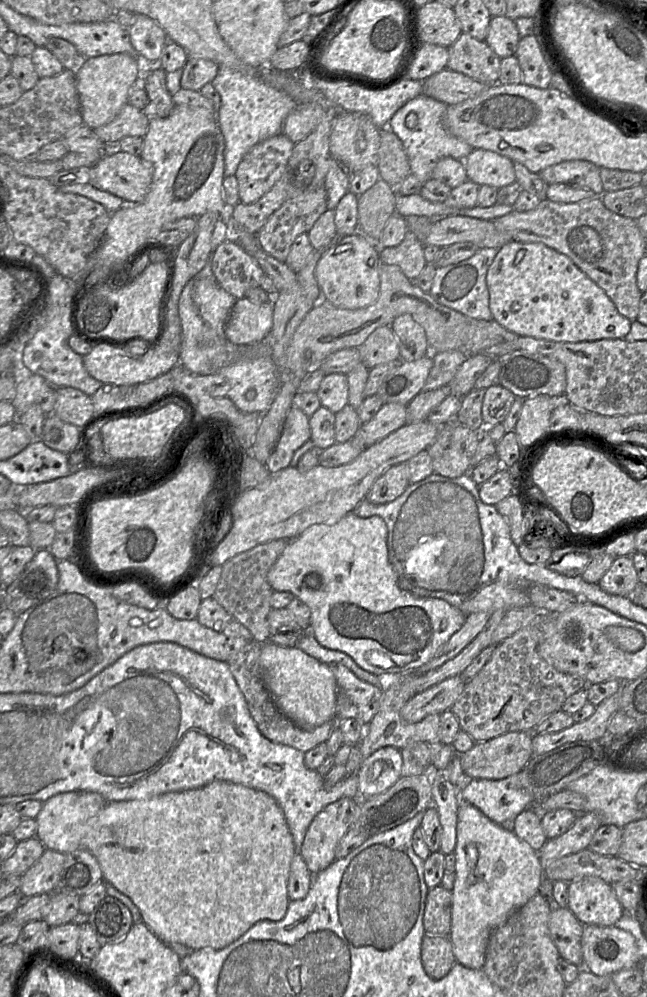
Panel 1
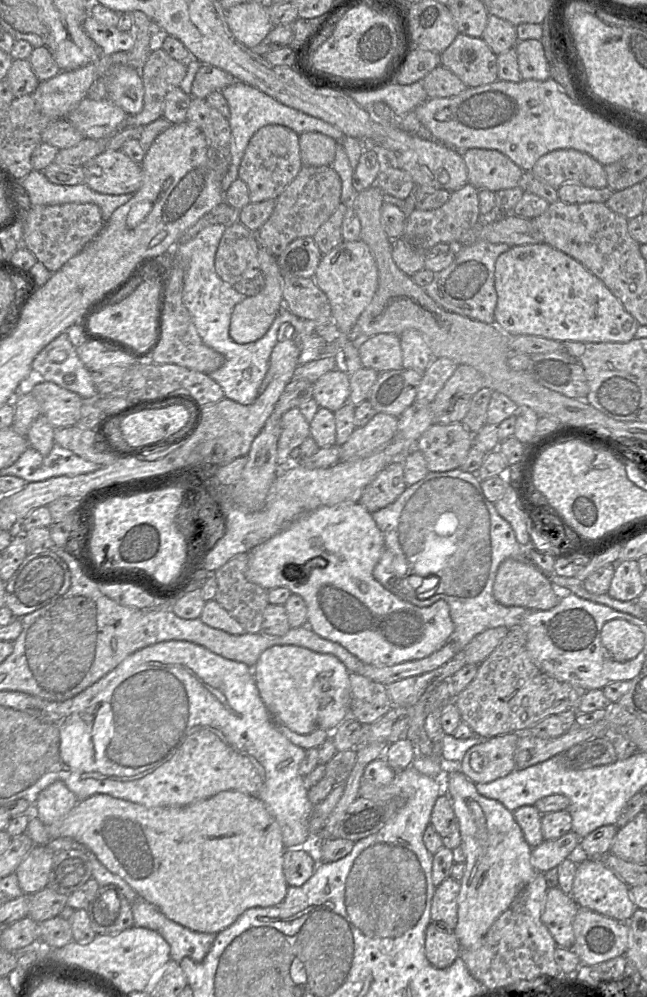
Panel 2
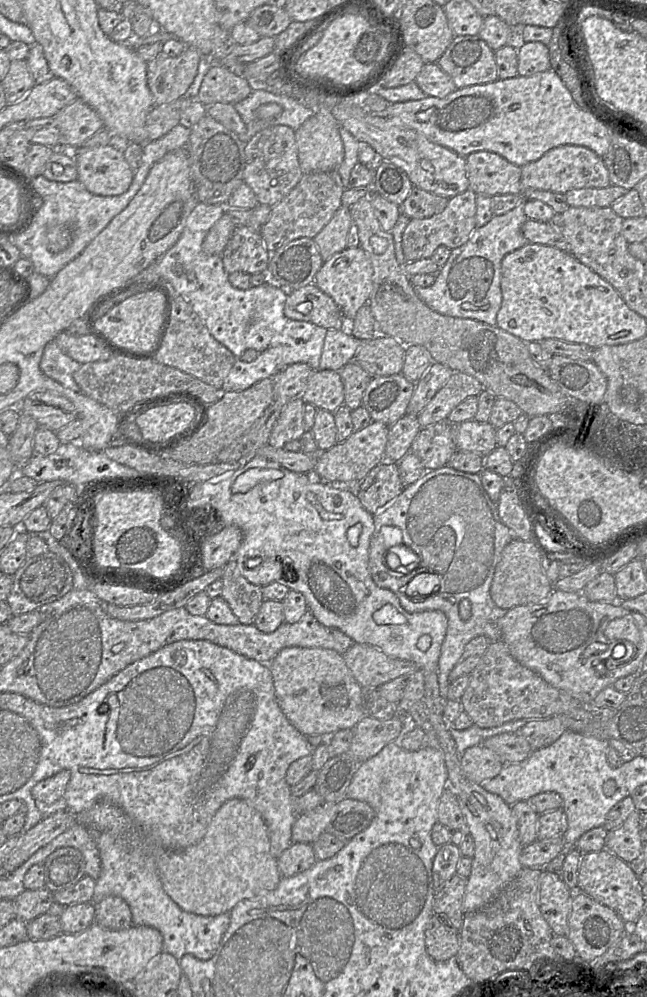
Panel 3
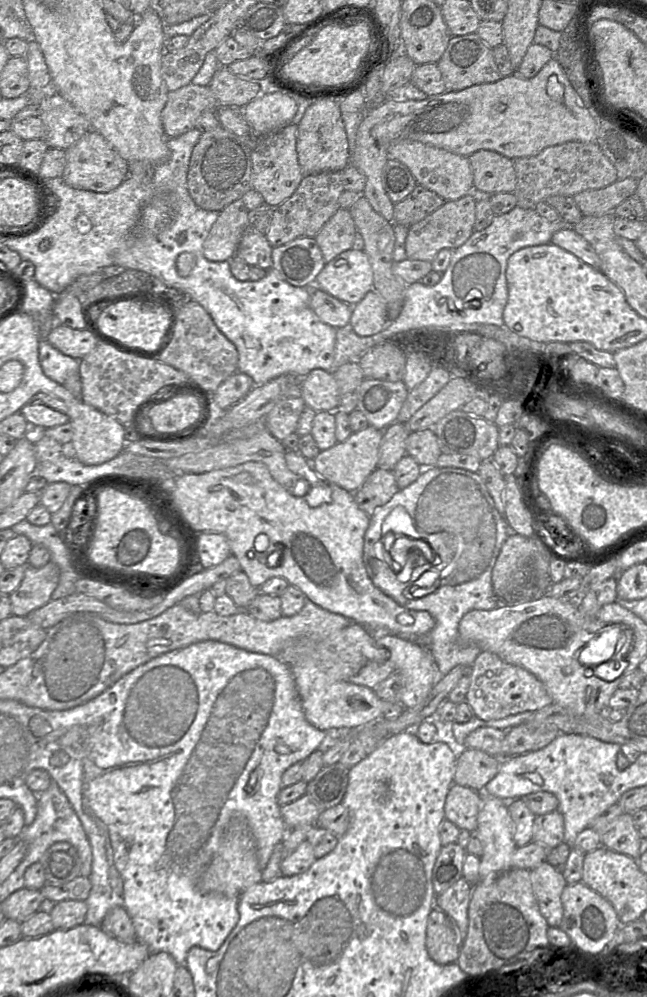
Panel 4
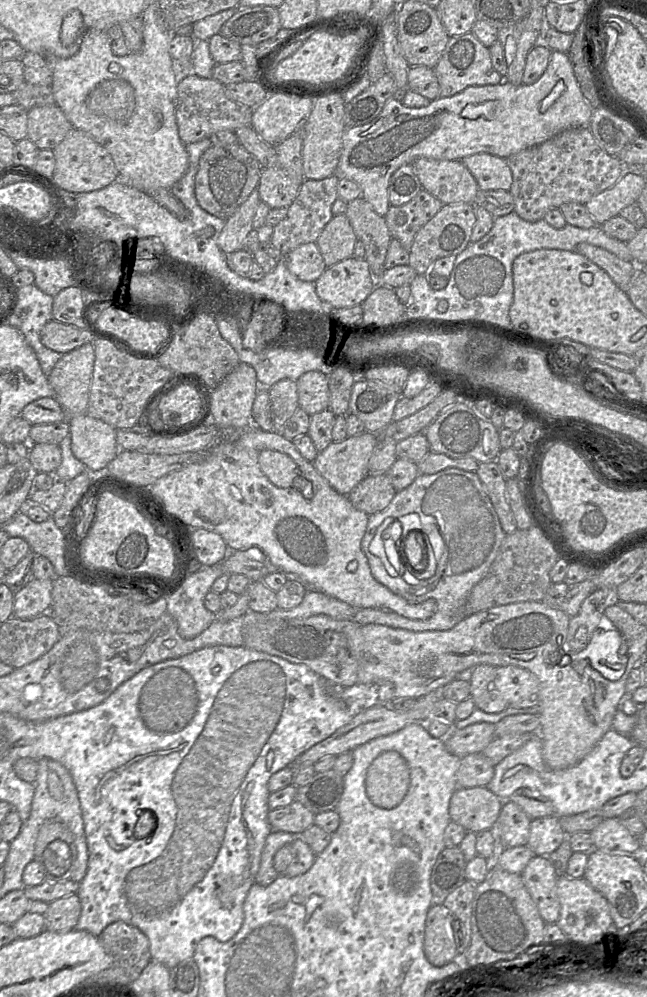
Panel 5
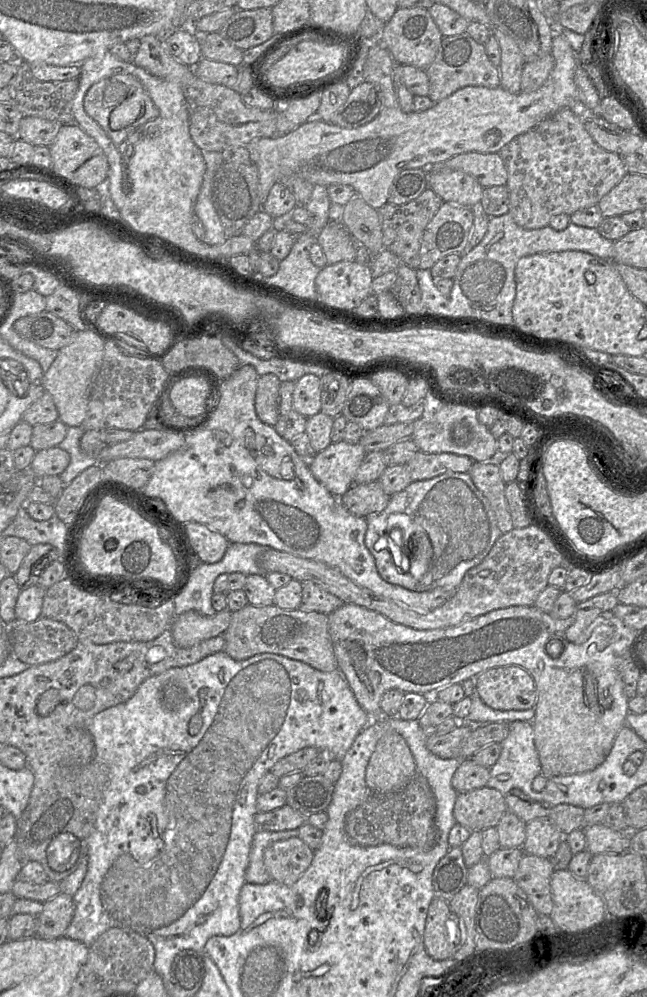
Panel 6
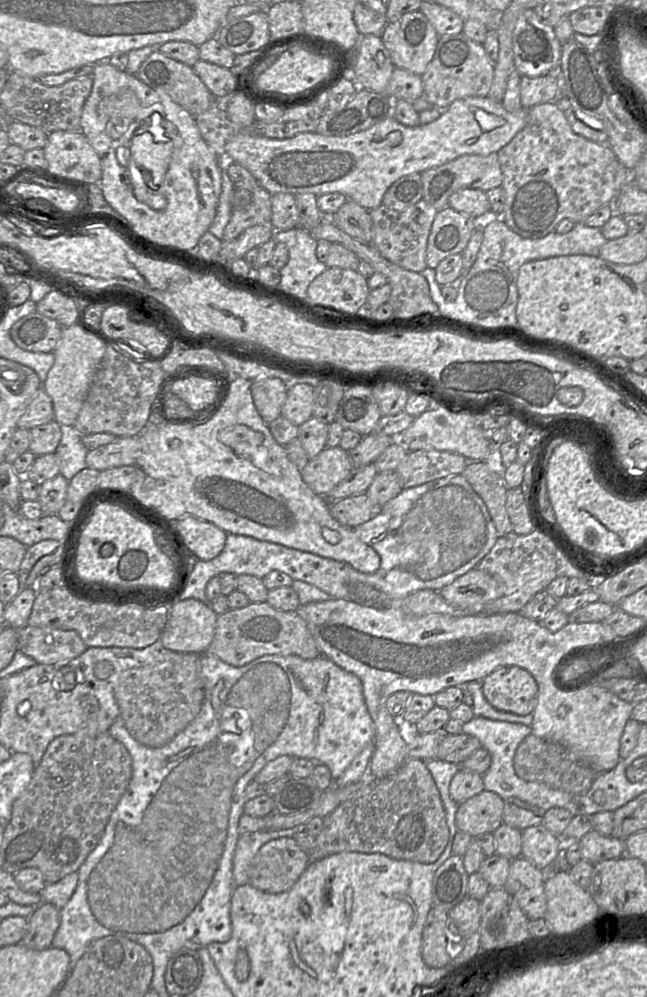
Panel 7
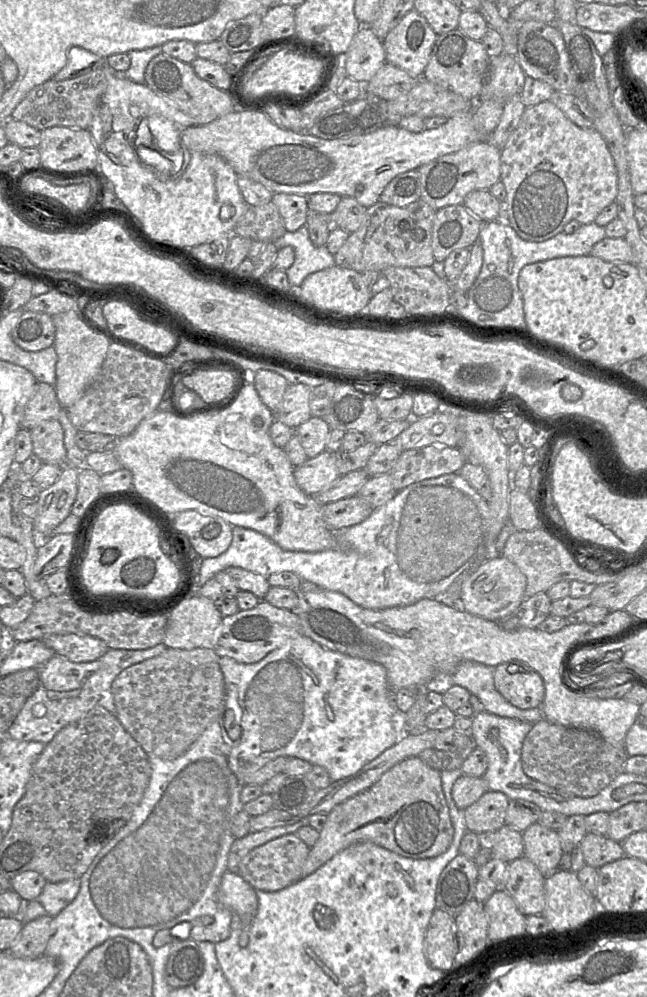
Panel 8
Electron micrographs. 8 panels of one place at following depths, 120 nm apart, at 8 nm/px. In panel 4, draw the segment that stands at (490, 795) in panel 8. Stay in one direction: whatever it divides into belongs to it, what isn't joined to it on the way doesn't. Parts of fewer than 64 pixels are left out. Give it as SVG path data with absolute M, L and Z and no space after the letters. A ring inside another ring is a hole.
M453 783L445 800L445 819L454 823L459 829L470 832L476 830L482 793Z

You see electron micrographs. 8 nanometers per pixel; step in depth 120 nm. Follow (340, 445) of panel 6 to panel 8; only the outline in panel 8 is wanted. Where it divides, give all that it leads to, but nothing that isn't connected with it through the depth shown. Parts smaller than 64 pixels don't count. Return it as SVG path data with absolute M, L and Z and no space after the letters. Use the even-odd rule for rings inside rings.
M327 450L294 467L294 478L297 485L310 496L325 490L340 477L341 473L336 463L336 452Z

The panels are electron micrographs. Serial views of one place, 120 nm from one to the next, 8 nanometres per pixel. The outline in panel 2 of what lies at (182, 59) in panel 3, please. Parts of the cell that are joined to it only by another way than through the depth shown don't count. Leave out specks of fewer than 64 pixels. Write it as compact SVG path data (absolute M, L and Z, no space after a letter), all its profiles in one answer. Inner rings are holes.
M162 48L150 52L140 75L144 86L144 105L141 112L128 116L119 125L119 131L129 126L145 126L162 117L167 93L179 87L186 75L188 60L178 61Z

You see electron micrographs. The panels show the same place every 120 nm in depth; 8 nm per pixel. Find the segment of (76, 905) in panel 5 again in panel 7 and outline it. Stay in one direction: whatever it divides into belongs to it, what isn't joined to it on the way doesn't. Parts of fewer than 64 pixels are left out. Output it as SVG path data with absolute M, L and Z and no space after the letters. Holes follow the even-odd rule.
M41 903L28 918L28 931L21 943L32 950L49 948L59 925L60 909L51 903Z

